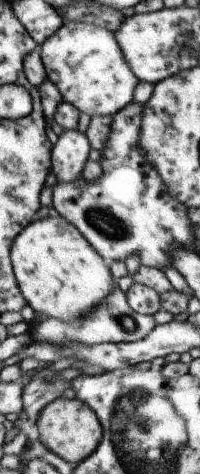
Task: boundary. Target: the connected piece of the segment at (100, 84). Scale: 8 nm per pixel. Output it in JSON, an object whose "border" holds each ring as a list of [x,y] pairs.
{"border":[[[65,21],[65,26],[40,49],[49,78],[58,85],[65,101],[76,105],[82,113],[92,118],[115,116],[134,101],[141,79],[126,61],[116,32],[86,22]]]}

